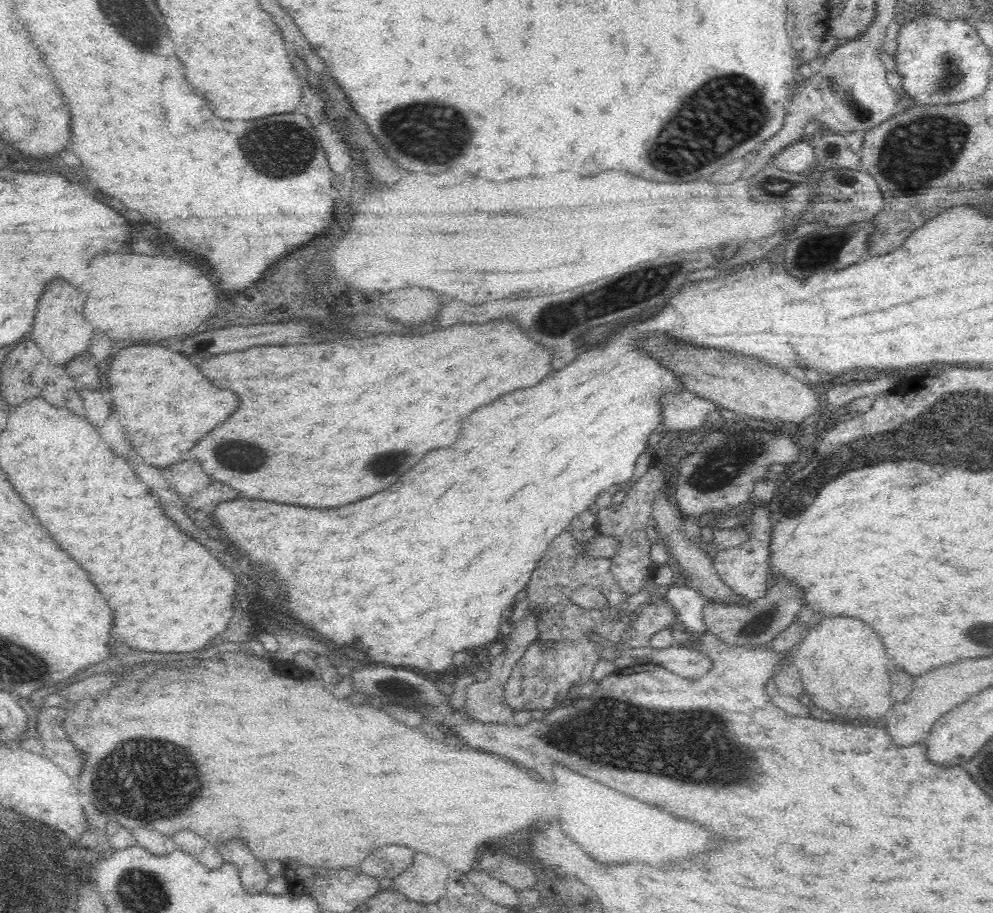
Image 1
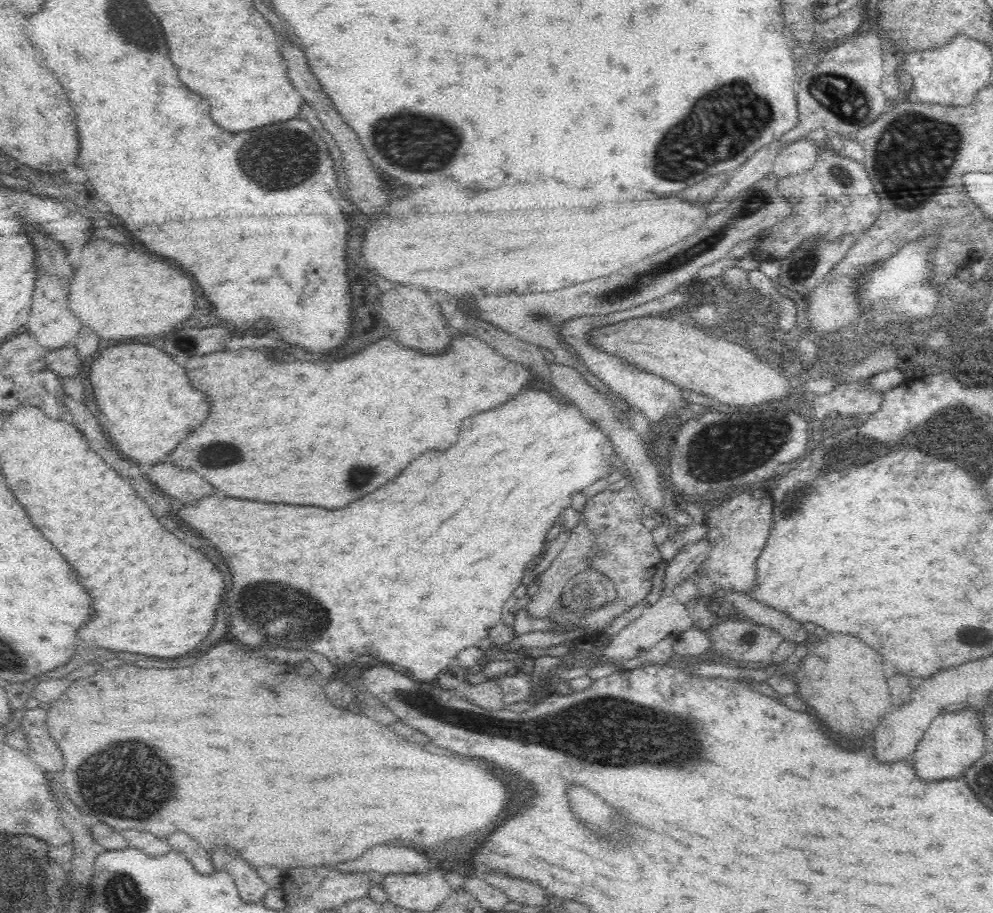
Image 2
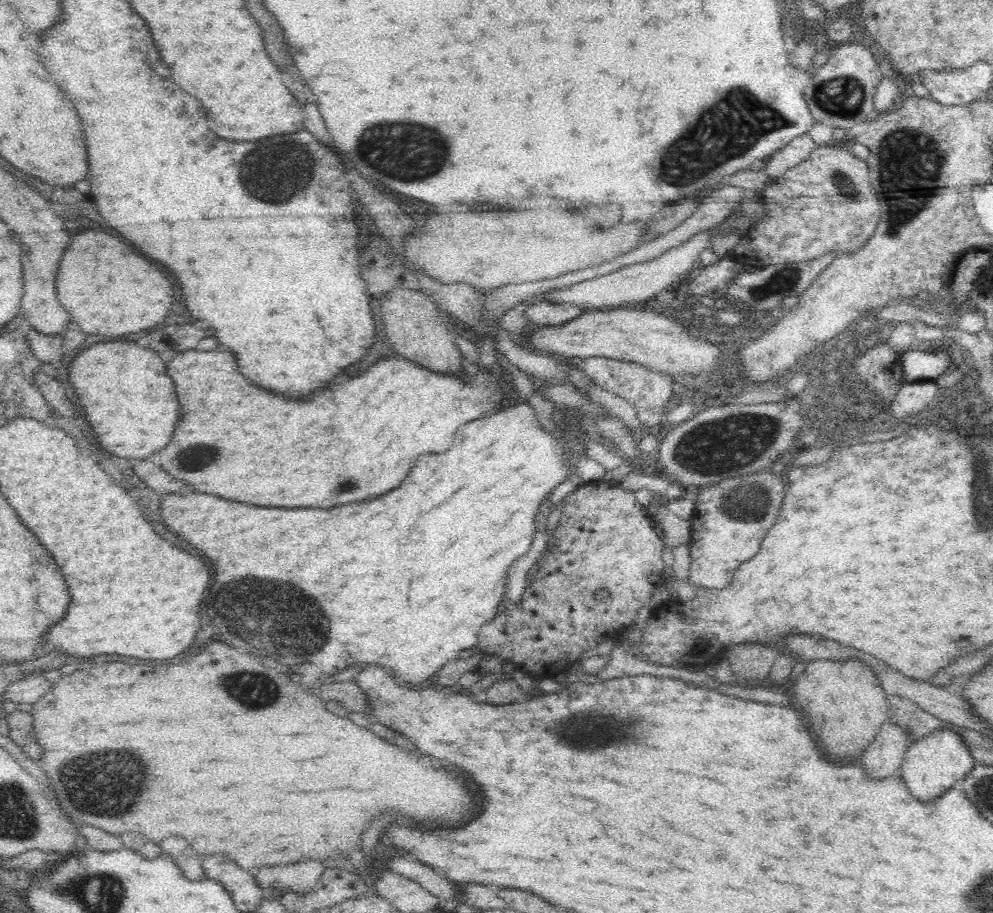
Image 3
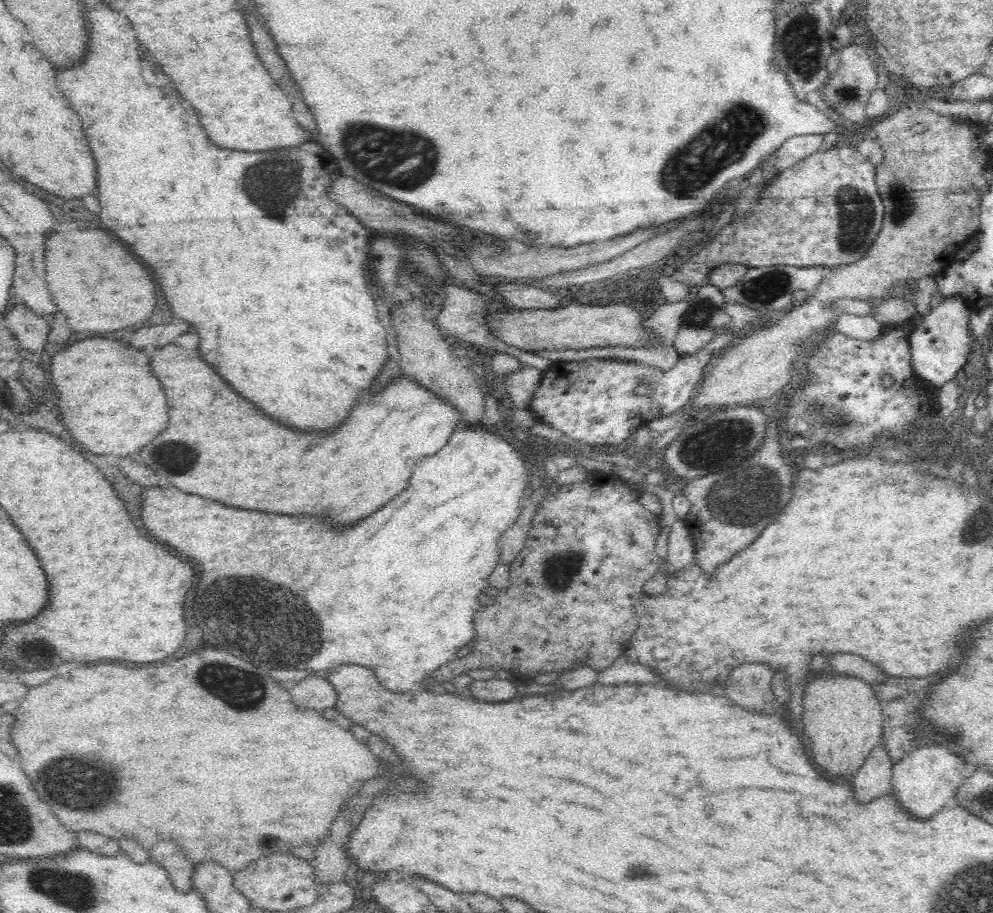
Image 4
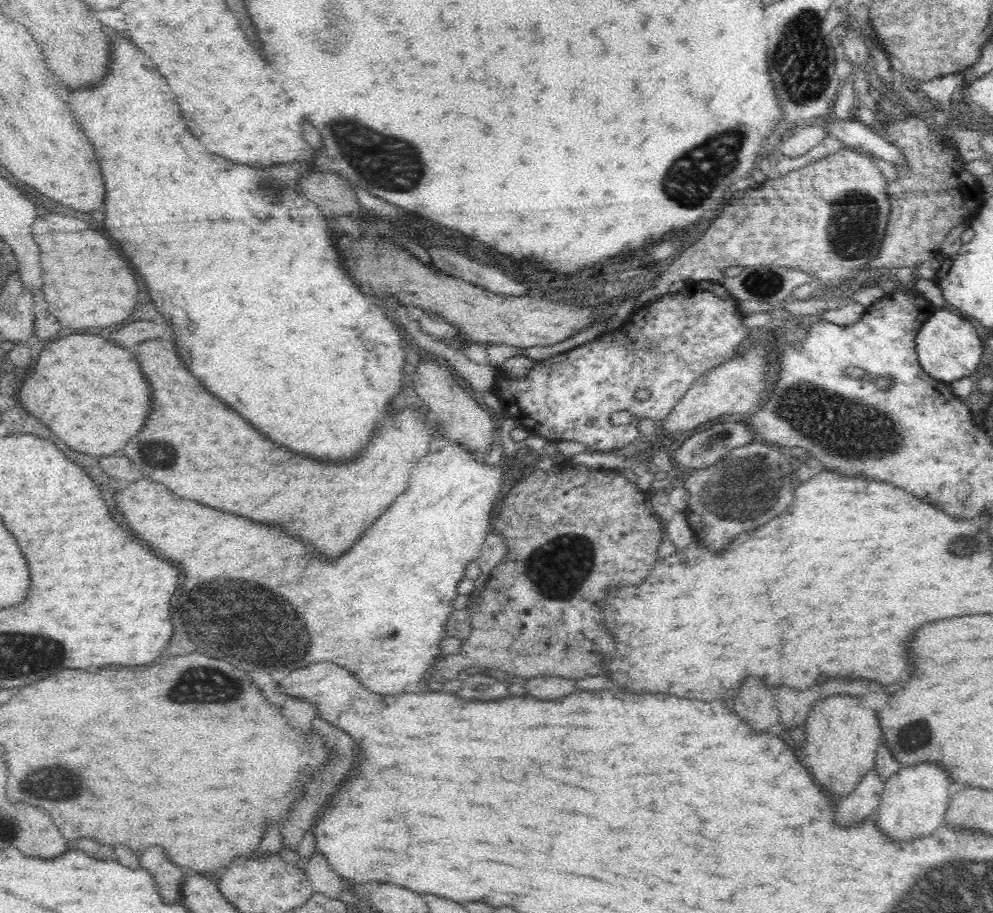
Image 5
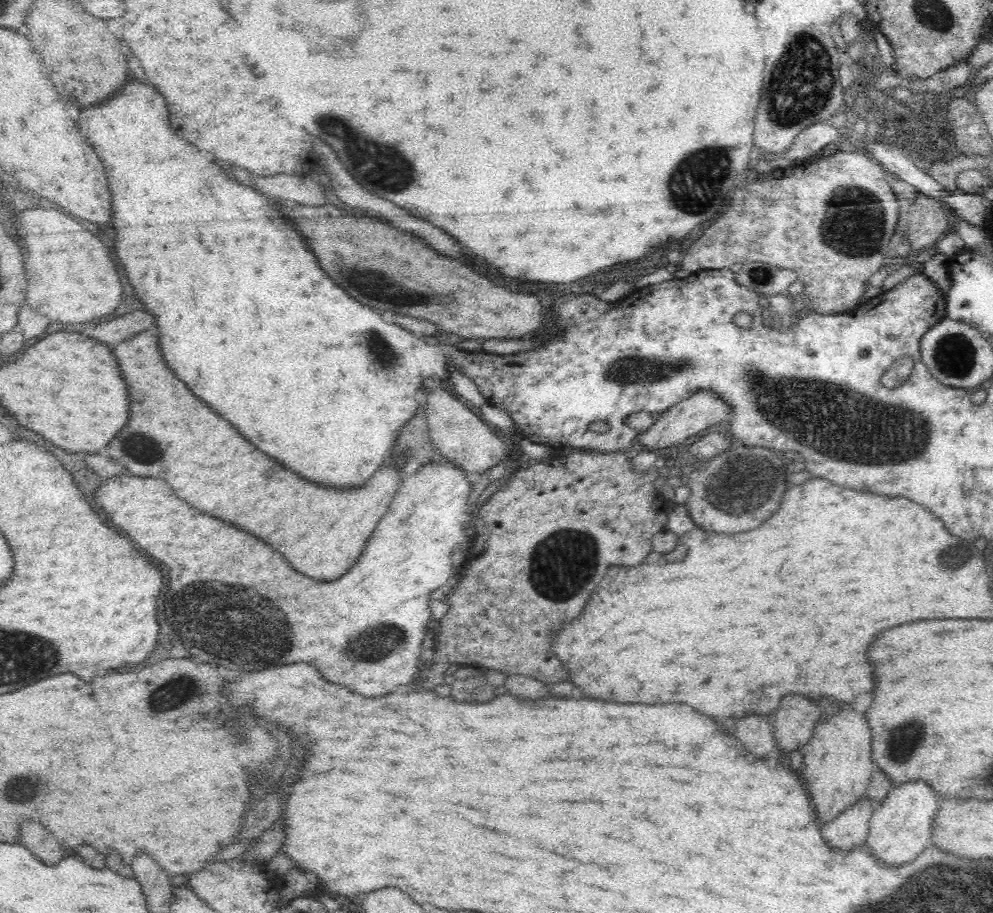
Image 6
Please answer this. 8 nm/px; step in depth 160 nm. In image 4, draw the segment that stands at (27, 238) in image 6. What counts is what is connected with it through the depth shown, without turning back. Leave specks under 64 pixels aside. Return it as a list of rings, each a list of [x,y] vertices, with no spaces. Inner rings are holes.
[[[98,228],[56,232],[48,236],[48,288],[60,312],[66,312],[68,324],[74,332],[116,332],[152,316],[156,308],[156,284],[148,270],[134,256],[130,256],[130,252],[126,252],[118,238],[110,238]],[[86,284],[96,284],[96,288],[104,288],[108,284],[108,290],[88,290]]]

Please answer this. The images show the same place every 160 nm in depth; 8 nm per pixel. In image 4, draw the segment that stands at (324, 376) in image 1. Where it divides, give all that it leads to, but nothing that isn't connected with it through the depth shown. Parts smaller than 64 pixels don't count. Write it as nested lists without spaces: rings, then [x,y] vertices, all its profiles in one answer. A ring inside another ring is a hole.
[[[176,344],[164,346],[152,356],[152,372],[164,386],[168,408],[170,408],[170,426],[162,432],[152,444],[142,448],[142,460],[160,476],[172,480],[182,490],[212,498],[216,502],[238,506],[246,510],[264,510],[274,514],[310,514],[310,516],[328,516],[328,522],[348,526],[356,524],[360,518],[376,512],[390,498],[400,494],[410,480],[414,464],[422,456],[436,454],[452,436],[460,411],[446,399],[426,390],[408,376],[396,378],[378,394],[360,396],[354,404],[352,414],[332,430],[324,432],[300,432],[292,430],[268,416],[264,416],[254,404],[238,396],[228,382],[216,374],[216,370],[204,362],[198,350],[188,350]],[[164,444],[232,444],[234,454],[246,454],[248,460],[160,460],[158,450]]]

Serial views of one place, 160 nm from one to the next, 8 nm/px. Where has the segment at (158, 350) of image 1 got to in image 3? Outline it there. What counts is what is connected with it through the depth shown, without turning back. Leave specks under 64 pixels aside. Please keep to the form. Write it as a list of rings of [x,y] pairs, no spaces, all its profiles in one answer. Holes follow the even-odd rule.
[[[126,341],[94,344],[74,360],[70,384],[76,388],[76,396],[98,442],[108,452],[120,458],[146,460],[172,440],[182,406],[166,364],[154,350],[148,348],[146,352],[138,344],[130,346]]]

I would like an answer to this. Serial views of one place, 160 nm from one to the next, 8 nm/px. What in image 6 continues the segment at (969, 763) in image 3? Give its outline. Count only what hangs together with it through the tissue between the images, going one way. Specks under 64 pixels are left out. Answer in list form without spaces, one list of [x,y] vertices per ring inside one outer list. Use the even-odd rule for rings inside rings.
[[[924,780],[894,785],[869,820],[866,845],[886,864],[912,862],[932,841],[932,822],[941,804],[938,794]]]

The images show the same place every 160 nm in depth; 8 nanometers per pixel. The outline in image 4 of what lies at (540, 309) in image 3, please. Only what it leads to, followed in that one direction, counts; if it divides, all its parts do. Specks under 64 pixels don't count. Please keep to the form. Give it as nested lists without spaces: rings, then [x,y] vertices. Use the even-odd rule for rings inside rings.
[[[508,280],[504,284],[490,285],[490,287],[502,294],[510,306],[514,306],[520,311],[536,310],[536,308],[554,309],[562,306],[560,298],[554,295],[552,290],[522,284],[521,281]]]

